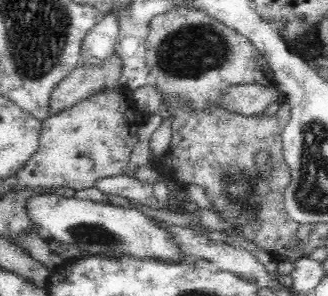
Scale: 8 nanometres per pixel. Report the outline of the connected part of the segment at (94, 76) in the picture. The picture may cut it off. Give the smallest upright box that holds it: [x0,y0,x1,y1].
[49,54,122,116]

